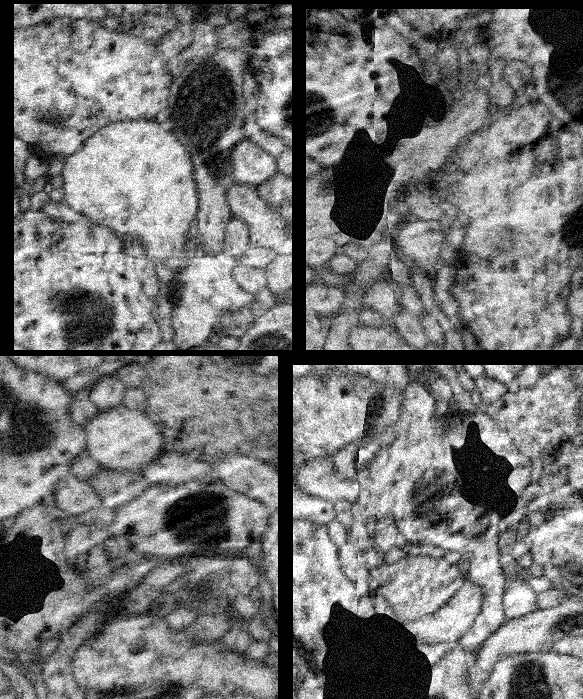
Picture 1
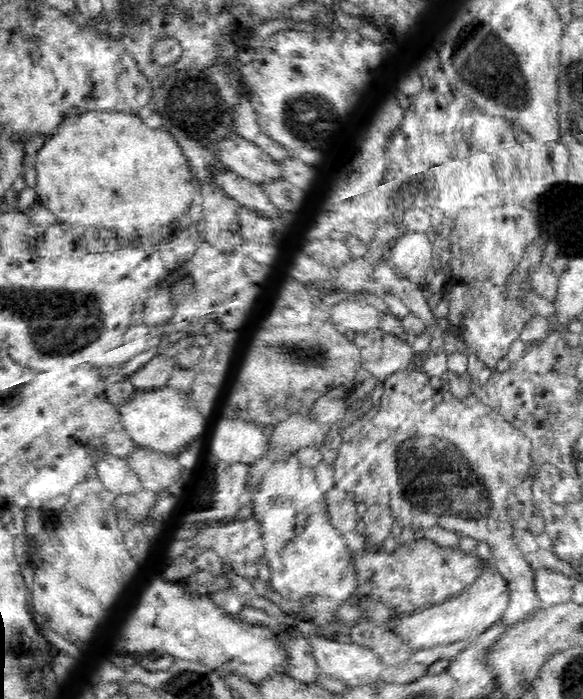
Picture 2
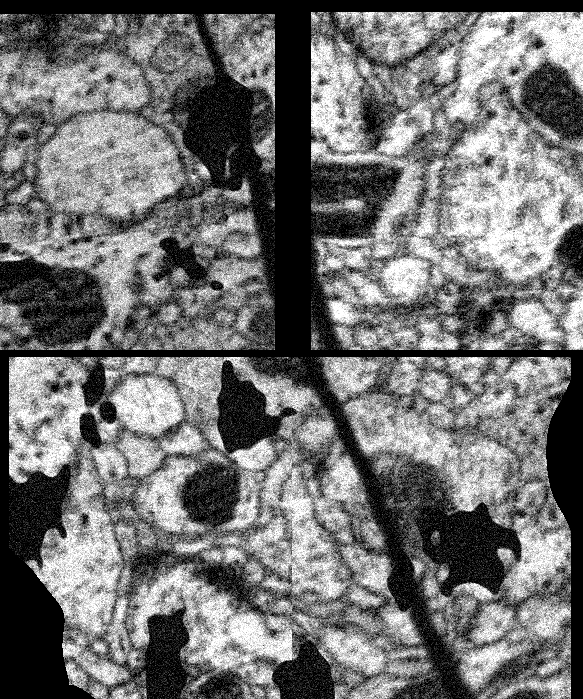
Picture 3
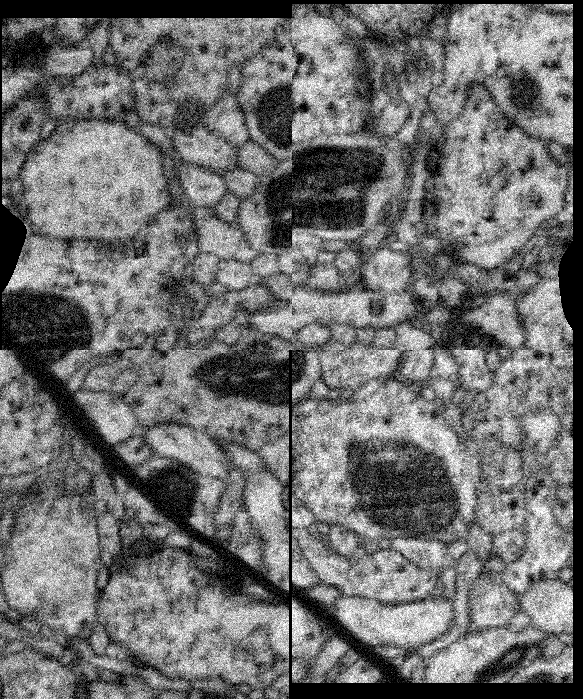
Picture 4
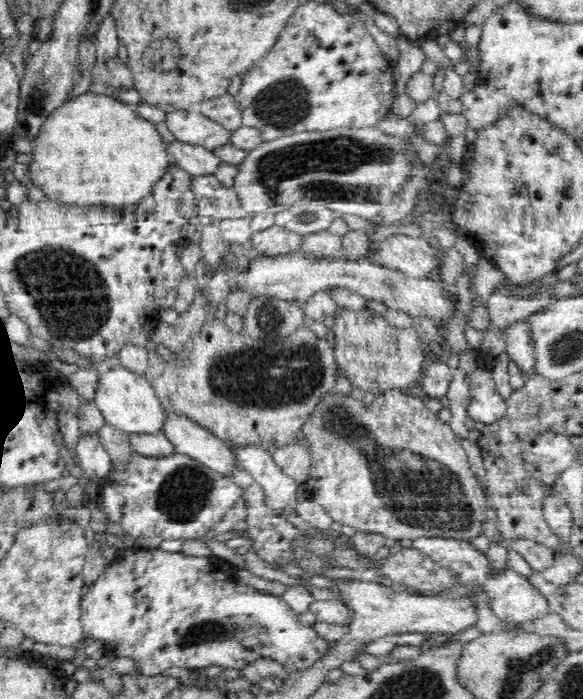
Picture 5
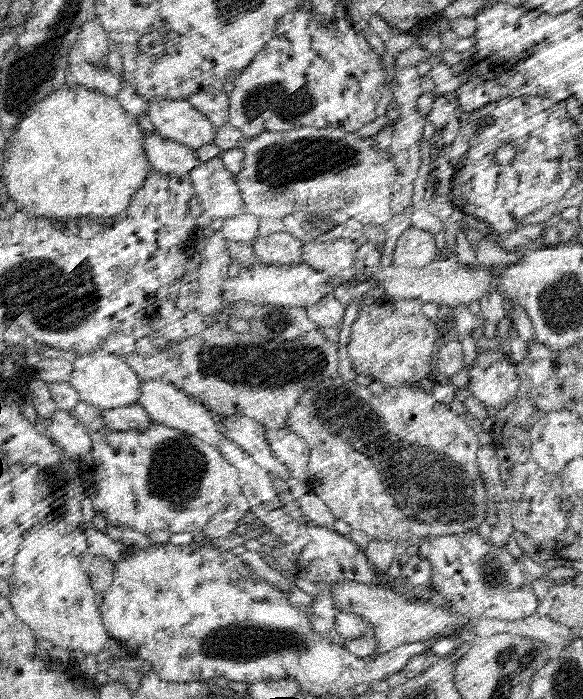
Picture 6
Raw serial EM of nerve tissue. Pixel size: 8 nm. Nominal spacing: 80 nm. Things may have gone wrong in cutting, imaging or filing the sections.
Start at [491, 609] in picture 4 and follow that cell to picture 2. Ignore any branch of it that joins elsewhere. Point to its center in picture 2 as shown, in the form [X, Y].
[554, 587]

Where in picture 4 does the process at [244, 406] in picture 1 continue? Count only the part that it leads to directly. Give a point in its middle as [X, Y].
[234, 396]

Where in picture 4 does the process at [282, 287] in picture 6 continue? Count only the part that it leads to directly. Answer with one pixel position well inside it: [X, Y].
[293, 308]

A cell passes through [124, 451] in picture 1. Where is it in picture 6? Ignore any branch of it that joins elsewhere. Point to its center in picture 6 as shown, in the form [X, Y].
[105, 381]

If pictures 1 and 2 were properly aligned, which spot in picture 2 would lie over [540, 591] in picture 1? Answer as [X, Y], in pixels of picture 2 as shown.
[578, 579]

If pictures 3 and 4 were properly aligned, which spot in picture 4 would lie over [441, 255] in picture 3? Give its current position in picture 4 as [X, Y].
[420, 245]

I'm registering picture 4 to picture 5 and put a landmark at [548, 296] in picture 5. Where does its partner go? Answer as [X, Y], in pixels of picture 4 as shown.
[517, 277]

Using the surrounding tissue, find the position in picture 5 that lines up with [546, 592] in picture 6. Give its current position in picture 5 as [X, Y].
[551, 596]

